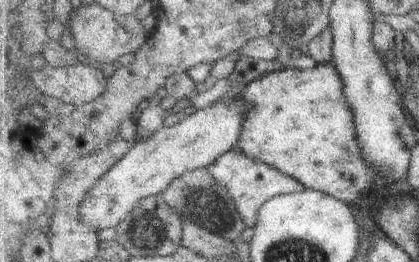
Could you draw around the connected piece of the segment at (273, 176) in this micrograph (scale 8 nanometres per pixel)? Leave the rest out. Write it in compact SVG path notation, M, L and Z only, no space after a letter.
M240 146L218 158L212 165L208 166L208 169L218 181L230 190L230 196L234 198L242 217L253 229L256 228L260 212L268 200L287 193L303 192L307 188L306 184L282 170L251 158Z

